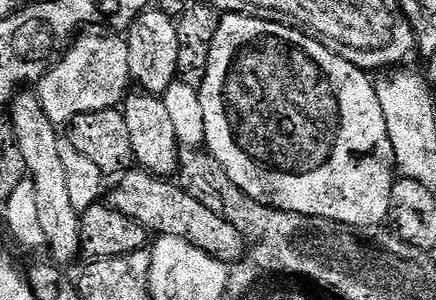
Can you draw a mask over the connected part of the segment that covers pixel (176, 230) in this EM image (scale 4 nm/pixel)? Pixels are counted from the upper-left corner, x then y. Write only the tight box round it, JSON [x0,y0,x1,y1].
[108,167,246,263]

